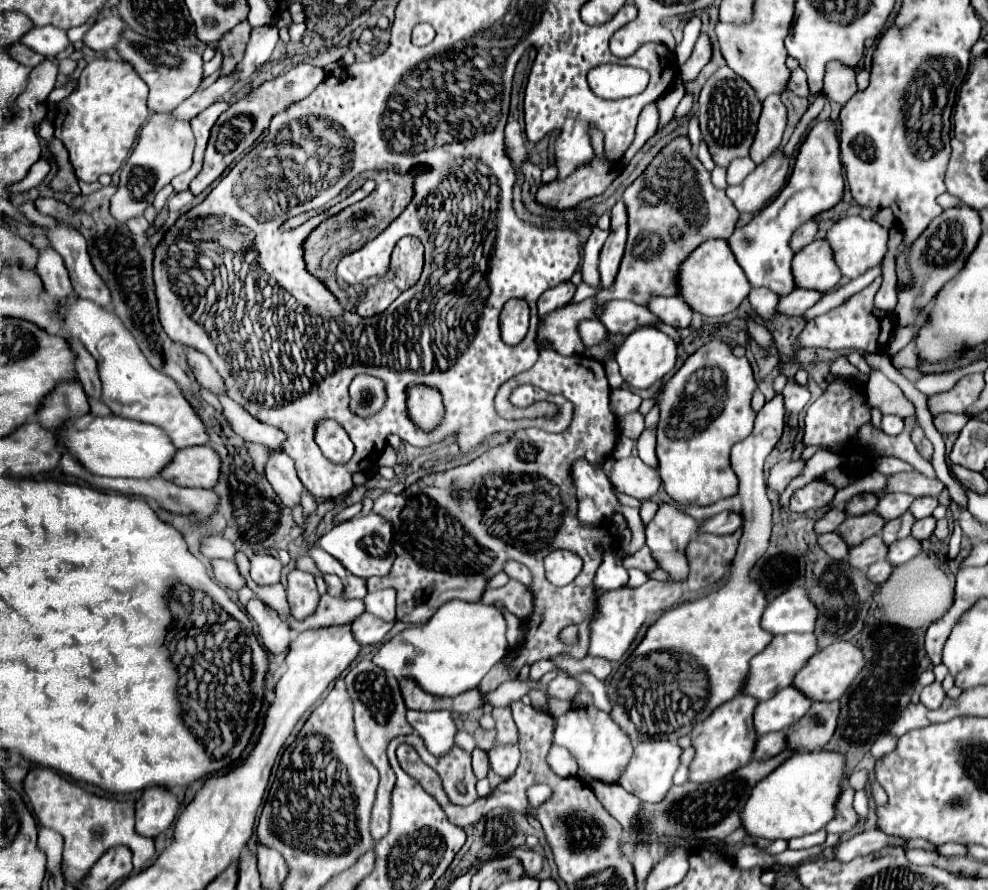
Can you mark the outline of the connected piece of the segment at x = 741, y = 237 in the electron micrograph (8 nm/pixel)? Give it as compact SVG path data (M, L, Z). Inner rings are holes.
M832 120L818 122L800 146L794 170L784 190L780 190L780 194L766 208L762 208L750 220L750 224L746 224L744 228L736 228L734 234L728 238L728 244L732 246L732 252L742 270L746 272L752 288L770 288L778 296L796 290L796 280L792 278L794 252L792 248L788 248L788 242L794 230L798 230L804 222L814 218L814 214L832 208L832 206L818 206L818 202L838 202L842 198L842 190L844 178L838 158L836 130L832 126ZM786 202L792 204L786 206Z

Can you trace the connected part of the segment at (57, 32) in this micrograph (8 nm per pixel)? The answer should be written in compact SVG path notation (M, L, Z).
M54 26L34 28L34 30L30 30L20 42L26 44L28 48L36 50L38 54L44 54L46 58L58 56L58 54L64 52L66 46L70 44L66 30L60 30L60 28L54 28Z

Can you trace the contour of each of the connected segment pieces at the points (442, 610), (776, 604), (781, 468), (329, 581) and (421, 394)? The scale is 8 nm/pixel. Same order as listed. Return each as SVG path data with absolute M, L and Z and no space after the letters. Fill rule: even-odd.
M450 600L444 606L438 608L438 612L432 616L430 622L422 626L412 626L394 636L392 640L386 640L378 652L374 654L372 662L380 666L382 670L394 674L396 678L414 678L422 690L434 694L434 696L458 696L466 690L478 688L480 680L504 658L508 652L508 640L506 640L506 620L502 612L494 606L486 606L482 602L462 602L462 600Z
M792 588L768 604L762 616L762 628L772 634L814 632L816 618L818 610L808 598L808 590Z
M798 458L798 460L782 460L778 462L776 466L772 466L770 470L770 476L768 476L768 486L780 494L798 474L802 474L806 466L806 460L804 458Z
M324 574L324 582L328 586L328 594L330 596L340 596L342 594L342 580L338 576L332 574Z
M414 386L408 392L406 408L408 408L410 420L422 432L433 431L444 418L442 396L436 388L430 388L430 386Z

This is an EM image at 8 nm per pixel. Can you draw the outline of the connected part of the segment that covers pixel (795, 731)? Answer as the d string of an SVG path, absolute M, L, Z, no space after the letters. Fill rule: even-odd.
M814 702L808 714L804 714L804 718L796 722L796 726L790 726L786 730L788 748L810 752L824 748L826 742L836 732L838 716L840 716L838 702Z

